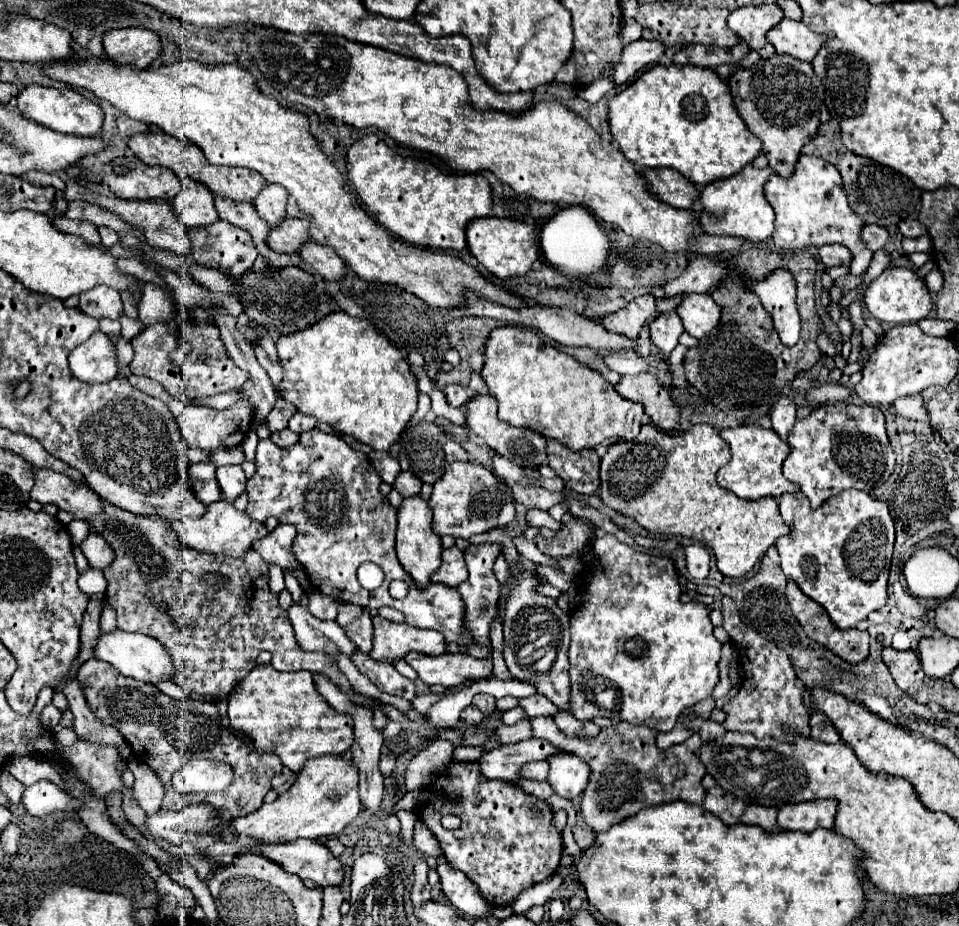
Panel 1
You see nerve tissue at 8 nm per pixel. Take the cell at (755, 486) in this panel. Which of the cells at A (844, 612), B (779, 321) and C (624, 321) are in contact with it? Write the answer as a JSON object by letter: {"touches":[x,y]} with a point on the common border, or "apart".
{"A":{"touches":[788,492]},"B":"apart","C":"apart"}

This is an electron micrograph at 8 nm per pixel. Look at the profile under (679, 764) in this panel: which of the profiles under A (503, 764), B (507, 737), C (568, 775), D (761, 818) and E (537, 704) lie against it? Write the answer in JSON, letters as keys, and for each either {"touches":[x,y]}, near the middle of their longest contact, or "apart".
{"A":{"touches":[540,738]},"B":{"touches":[531,727]},"C":{"touches":[587,765]},"D":{"touches":[743,813]},"E":{"touches":[541,715]}}

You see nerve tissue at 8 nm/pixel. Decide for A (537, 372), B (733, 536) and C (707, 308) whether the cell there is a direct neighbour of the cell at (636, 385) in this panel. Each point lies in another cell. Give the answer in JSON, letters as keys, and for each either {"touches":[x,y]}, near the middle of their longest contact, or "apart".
{"A":{"touches":[631,400]},"B":{"touches":[660,429]},"C":"apart"}

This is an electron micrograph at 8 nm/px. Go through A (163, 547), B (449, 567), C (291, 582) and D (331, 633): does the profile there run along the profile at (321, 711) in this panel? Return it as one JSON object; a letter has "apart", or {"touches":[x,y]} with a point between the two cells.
{"A":{"touches":[289,670]},"B":"apart","C":"apart","D":"apart"}

